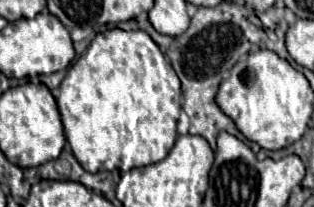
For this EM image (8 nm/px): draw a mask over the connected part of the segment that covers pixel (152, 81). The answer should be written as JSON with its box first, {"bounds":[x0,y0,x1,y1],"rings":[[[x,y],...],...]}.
{"bounds":[56,29,181,173],"rings":[[[109,29],[99,33],[85,55],[67,69],[56,101],[73,155],[89,173],[113,169],[129,171],[133,167],[157,163],[169,153],[177,139],[175,125],[181,111],[181,83],[167,57],[145,31]]]}

